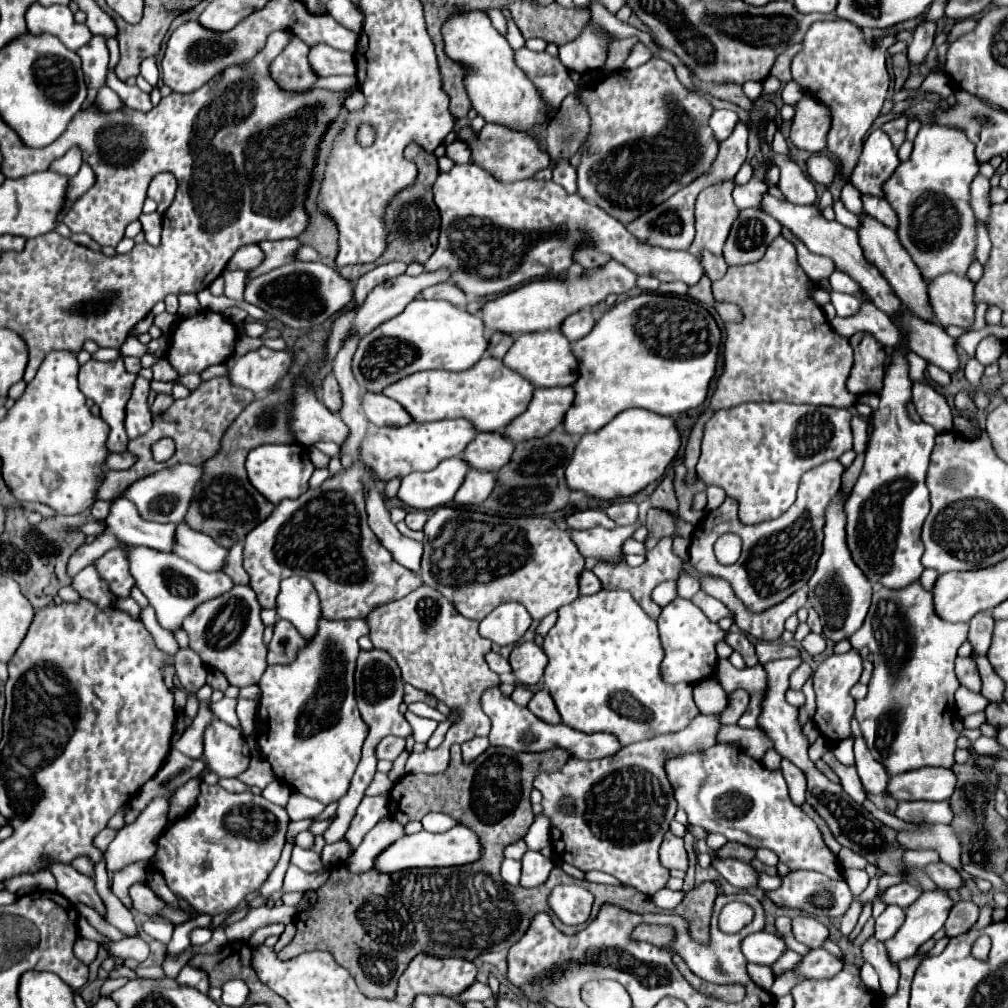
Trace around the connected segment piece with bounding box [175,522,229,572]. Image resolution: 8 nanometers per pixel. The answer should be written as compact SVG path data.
M181 522L177 528L175 554L187 558L189 562L193 562L205 572L221 572L225 568L229 548L215 544L211 536L203 532L195 532Z

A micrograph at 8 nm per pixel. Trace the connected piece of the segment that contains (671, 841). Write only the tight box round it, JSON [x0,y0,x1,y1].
[659,832,687,872]

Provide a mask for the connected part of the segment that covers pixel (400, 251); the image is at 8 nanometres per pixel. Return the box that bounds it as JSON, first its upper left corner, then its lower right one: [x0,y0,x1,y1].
[375,144,439,266]

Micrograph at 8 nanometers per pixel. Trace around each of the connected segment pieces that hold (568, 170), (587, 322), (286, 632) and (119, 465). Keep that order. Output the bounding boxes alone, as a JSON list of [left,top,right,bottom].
[[553,160,577,192],[561,308,595,342],[267,620,305,664],[105,452,135,470]]

